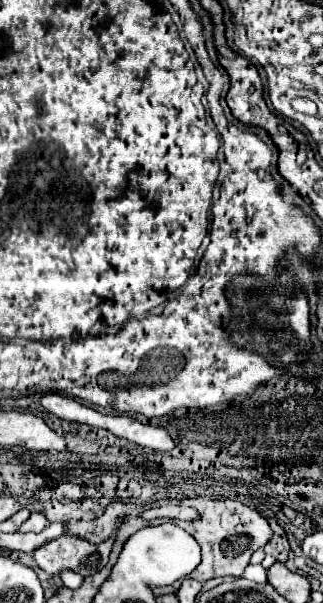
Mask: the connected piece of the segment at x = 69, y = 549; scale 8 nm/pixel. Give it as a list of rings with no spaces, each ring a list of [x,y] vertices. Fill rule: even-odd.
[[[113,535],[97,545],[79,537],[59,537],[37,547],[33,551],[33,559],[49,575],[59,575],[63,569],[73,569],[87,577],[107,565],[113,541]]]

